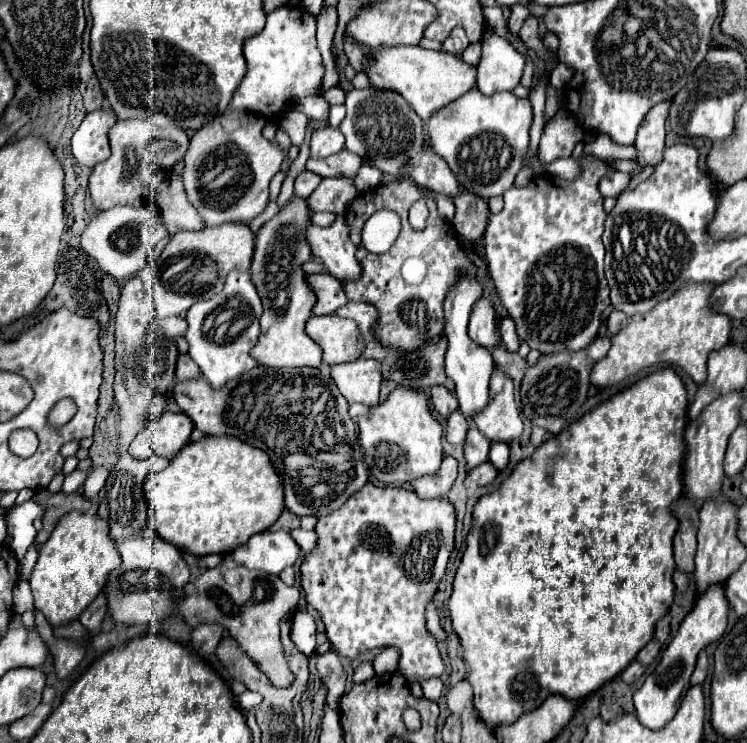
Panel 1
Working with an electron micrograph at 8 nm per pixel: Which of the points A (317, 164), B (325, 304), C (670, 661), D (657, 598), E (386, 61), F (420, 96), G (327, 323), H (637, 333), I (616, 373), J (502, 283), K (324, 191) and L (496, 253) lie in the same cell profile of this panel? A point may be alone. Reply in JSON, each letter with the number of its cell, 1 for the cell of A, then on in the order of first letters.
{"A":1,"B":2,"C":3,"D":4,"E":5,"F":5,"G":6,"H":7,"I":7,"J":8,"K":9,"L":8}

